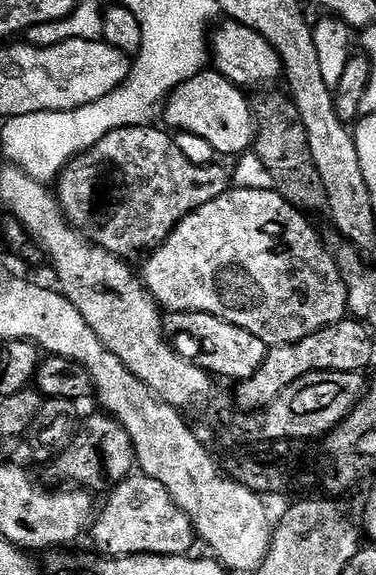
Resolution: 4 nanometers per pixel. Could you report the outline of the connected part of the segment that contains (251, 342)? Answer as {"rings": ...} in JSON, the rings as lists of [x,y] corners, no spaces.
{"rings":[[[170,312],[165,317],[164,328],[167,333],[179,332],[182,336],[191,336],[198,343],[199,356],[197,363],[211,377],[223,376],[226,380],[241,382],[252,378],[256,370],[266,360],[268,345],[260,342],[256,334],[248,334],[248,330],[240,330],[240,326],[232,326],[232,322],[224,322],[212,314],[203,312]]]}

